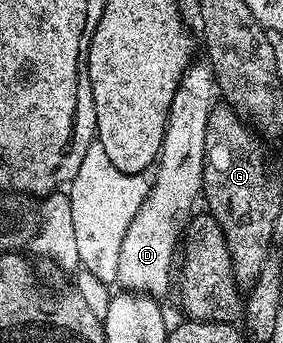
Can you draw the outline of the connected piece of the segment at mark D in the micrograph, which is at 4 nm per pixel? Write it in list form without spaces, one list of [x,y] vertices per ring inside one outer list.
[[[196,61],[193,62],[192,66],[186,69],[186,73],[180,79],[180,84],[178,89],[174,93],[174,101],[170,105],[170,113],[168,114],[168,128],[164,134],[164,140],[162,141],[162,149],[160,150],[160,158],[158,160],[158,166],[155,168],[156,180],[153,178],[151,180],[148,196],[146,201],[142,201],[142,209],[138,209],[138,213],[134,213],[134,221],[130,221],[130,229],[126,229],[126,238],[122,241],[122,249],[118,253],[118,267],[116,269],[115,282],[117,284],[121,283],[119,286],[125,291],[131,291],[133,293],[139,293],[141,295],[146,295],[149,297],[161,297],[168,291],[168,286],[173,286],[174,283],[174,267],[172,271],[172,250],[177,250],[178,247],[178,237],[176,241],[176,222],[180,219],[180,214],[191,205],[195,199],[199,200],[202,195],[202,188],[204,185],[204,150],[206,149],[206,121],[210,121],[210,113],[213,107],[217,106],[218,103],[218,88],[216,85],[216,74],[212,71],[211,63],[207,61]]]

